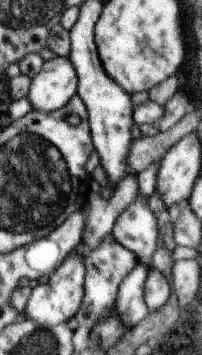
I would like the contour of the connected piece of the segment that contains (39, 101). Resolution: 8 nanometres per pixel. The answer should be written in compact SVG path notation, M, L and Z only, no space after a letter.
M55 56L44 61L43 67L31 78L27 97L34 111L49 113L64 110L78 94L78 72L69 57Z

